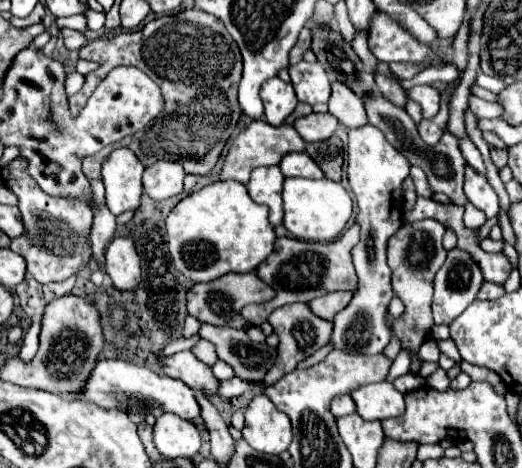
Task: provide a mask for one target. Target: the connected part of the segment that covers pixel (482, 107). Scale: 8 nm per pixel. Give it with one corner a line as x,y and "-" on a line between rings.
470,96
470,112
478,118
500,118
500,106
478,96

